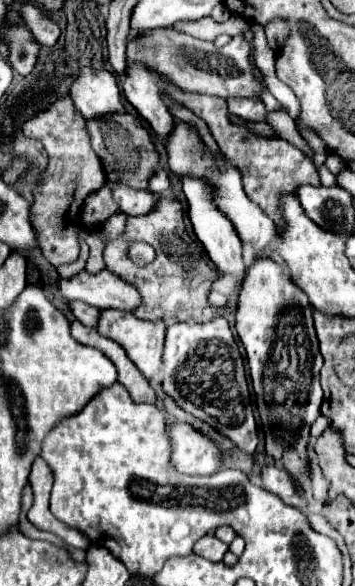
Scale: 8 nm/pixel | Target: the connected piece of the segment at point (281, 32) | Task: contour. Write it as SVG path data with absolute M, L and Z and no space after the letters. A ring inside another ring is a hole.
M272 19L266 27L266 37L268 37L268 45L274 49L274 51L280 51L284 45L286 45L286 39L290 35L290 27L286 23L286 19Z

